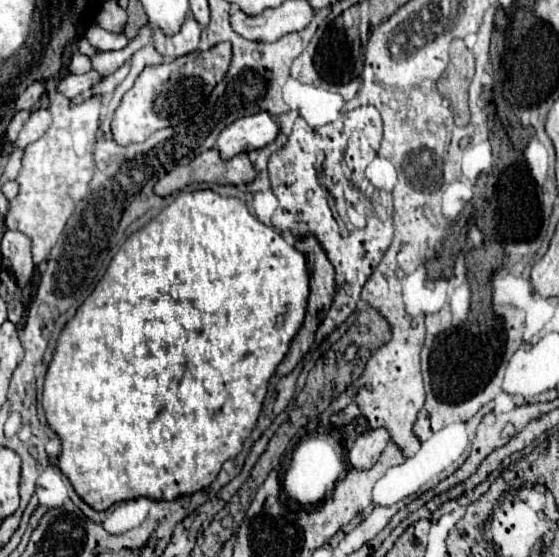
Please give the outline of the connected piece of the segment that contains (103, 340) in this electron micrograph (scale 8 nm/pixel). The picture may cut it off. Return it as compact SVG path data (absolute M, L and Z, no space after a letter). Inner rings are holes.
M195 190L195 192L183 192L179 194L157 218L153 218L143 230L131 234L127 238L127 242L123 244L123 248L117 252L117 256L111 260L103 280L97 284L97 288L93 290L93 294L81 304L81 308L77 310L75 318L63 328L61 336L59 336L59 342L57 342L57 350L55 350L55 356L49 364L49 370L47 370L47 378L45 378L45 390L43 390L43 408L45 408L45 414L47 414L47 422L49 426L57 432L57 436L61 438L61 444L63 444L63 452L59 454L59 470L69 478L73 490L79 494L79 498L83 502L87 502L93 510L107 510L109 506L117 504L117 502L125 502L125 500L135 500L135 498L153 498L153 500L173 500L177 496L183 496L183 494L193 494L193 492L199 492L199 490L205 490L219 474L223 462L235 458L241 448L243 448L243 442L245 438L249 438L251 430L255 428L257 424L257 418L259 418L259 412L261 412L261 404L263 404L263 398L265 398L265 392L267 392L267 386L269 386L269 380L273 376L273 372L277 370L277 366L283 362L295 334L299 332L299 326L303 324L303 318L305 318L305 308L307 308L307 290L309 290L309 274L307 274L307 266L305 266L305 258L301 252L297 252L279 232L275 232L271 226L265 226L263 222L259 222L245 206L245 202L237 200L237 198L223 198L219 194L215 194L213 190Z

